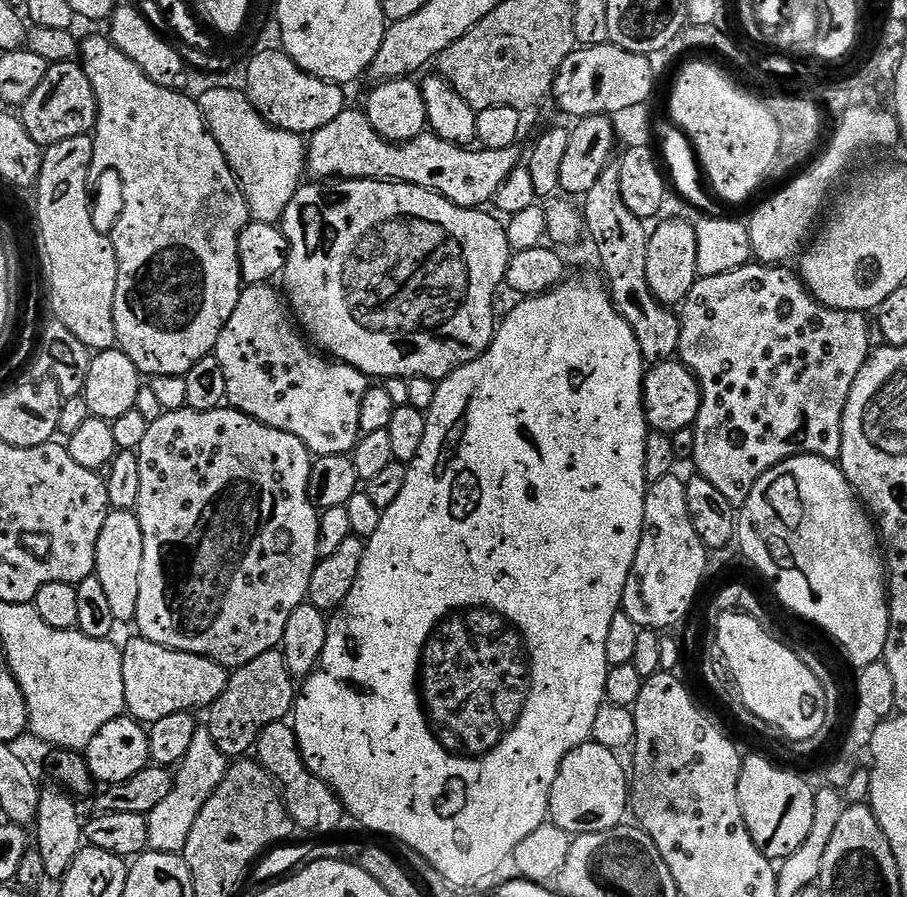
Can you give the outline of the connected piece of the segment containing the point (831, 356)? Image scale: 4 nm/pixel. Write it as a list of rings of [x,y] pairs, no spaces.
[[[749,262],[744,264],[738,270],[730,270],[726,274],[714,274],[713,276],[700,276],[696,281],[696,285],[690,290],[690,294],[686,294],[682,307],[679,309],[680,317],[680,351],[678,359],[680,363],[696,375],[696,380],[700,383],[700,409],[698,410],[698,418],[694,425],[694,454],[692,455],[691,463],[696,464],[695,471],[702,478],[706,478],[706,482],[711,482],[725,498],[731,502],[736,509],[744,507],[746,498],[750,498],[750,490],[754,490],[754,486],[758,482],[758,478],[762,478],[762,474],[766,474],[774,466],[778,466],[783,460],[789,460],[792,456],[820,456],[824,460],[833,462],[839,461],[840,447],[842,446],[842,418],[846,410],[846,402],[850,398],[850,390],[854,386],[854,378],[858,378],[858,370],[862,370],[862,366],[868,361],[870,349],[873,347],[872,340],[868,337],[868,324],[870,328],[870,320],[865,313],[862,312],[847,312],[846,310],[838,310],[837,308],[827,308],[825,304],[820,304],[815,300],[808,287],[804,285],[804,281],[800,279],[795,271],[791,272],[791,267],[788,266],[769,266],[759,262]]]

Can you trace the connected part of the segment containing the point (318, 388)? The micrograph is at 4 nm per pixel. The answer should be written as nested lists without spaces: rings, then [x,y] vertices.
[[[271,283],[247,285],[216,343],[214,355],[218,366],[222,366],[222,375],[226,377],[227,403],[266,426],[274,426],[274,430],[294,434],[294,438],[301,440],[313,457],[349,455],[362,435],[358,417],[362,414],[362,398],[366,398],[370,377],[354,366],[314,350],[298,327],[285,297],[272,287]]]

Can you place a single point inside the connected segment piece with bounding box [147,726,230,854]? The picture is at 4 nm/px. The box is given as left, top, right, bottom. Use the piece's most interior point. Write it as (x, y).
(169, 824)

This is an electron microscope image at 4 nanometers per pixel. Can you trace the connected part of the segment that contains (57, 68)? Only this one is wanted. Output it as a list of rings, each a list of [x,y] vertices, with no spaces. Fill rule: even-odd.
[[[76,60],[49,64],[46,78],[38,82],[34,94],[30,94],[30,98],[22,106],[26,134],[30,134],[30,138],[34,138],[34,142],[39,144],[41,149],[49,148],[54,142],[66,142],[66,138],[89,135],[96,127],[97,114],[94,90],[84,69]]]

